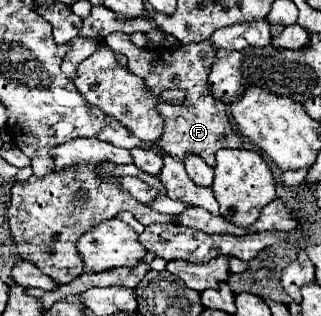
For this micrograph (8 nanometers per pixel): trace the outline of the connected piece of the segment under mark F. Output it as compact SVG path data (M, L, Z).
M112 33L106 39L106 45L116 53L126 55L128 67L134 75L142 77L144 83L156 93L162 95L168 89L186 91L186 99L178 105L174 103L158 103L160 114L166 120L162 137L158 144L176 159L184 159L188 153L202 157L210 167L216 165L214 153L222 147L242 147L242 139L234 133L230 119L226 115L226 105L216 101L208 89L208 71L216 61L216 47L206 39L204 43L180 45L180 47L136 47L130 41L128 33Z

